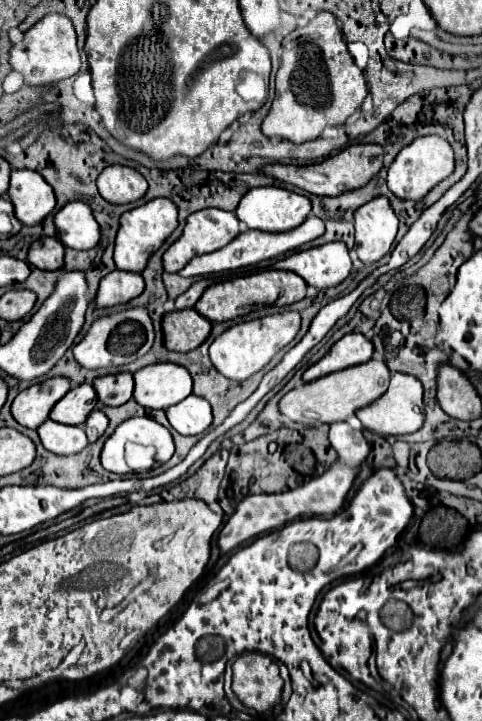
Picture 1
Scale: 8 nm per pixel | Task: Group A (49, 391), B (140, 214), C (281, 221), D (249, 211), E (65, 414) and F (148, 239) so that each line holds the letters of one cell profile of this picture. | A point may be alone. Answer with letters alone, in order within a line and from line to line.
A
B F
C D
E

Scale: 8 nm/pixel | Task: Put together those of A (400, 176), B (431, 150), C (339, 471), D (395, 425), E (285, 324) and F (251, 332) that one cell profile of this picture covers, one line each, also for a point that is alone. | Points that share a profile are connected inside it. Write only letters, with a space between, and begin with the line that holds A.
A B
C
D
E F

